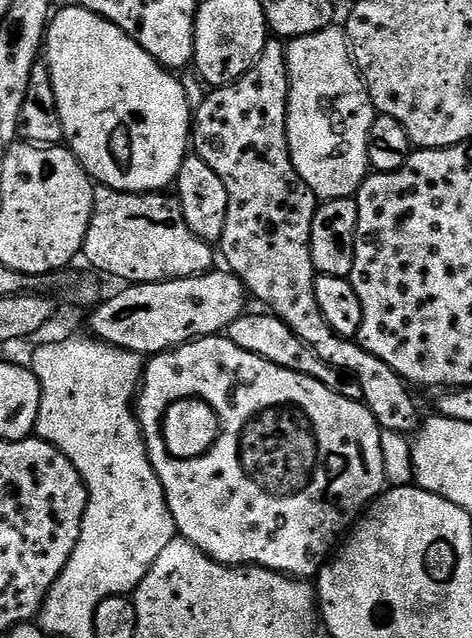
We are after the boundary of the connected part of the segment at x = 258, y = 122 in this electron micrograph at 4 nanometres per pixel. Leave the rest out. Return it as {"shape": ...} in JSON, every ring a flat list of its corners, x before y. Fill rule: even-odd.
{"shape":[[270,39,266,42,263,53,246,74,230,85,215,88,213,91,207,92,206,98,202,100,202,106,196,111,196,116,192,121,193,152,200,159,204,159,204,163,208,163,208,167,212,167,212,171,216,171,216,175,220,175,220,179,224,179,224,188,228,190,228,219,224,223,224,235,220,242,220,248,222,248,222,253,220,249,221,260,222,257,226,260,225,268,242,280,243,285,252,294,253,300,255,297,256,300,263,301,266,304,263,306,273,313,274,316,279,317,308,347,312,347,312,351,316,351,316,355,320,355,320,359,324,359,324,363,328,363,336,370,350,374,351,377,356,379,356,383,360,383,360,391,362,392,361,402,366,406,366,410,376,419,379,429,385,431,387,434,410,432,410,434,413,434,419,428,420,417,418,421,418,405,414,402,413,395,410,394,412,392,411,386,399,373,392,371,392,367,388,367,388,363,384,363,384,359,376,359,376,355,364,351,361,345,355,343,353,340,336,335,336,331,332,331,332,327,328,327,328,319,324,319,324,315,320,315,320,303,316,303,316,287,314,286,316,270,312,263,312,251,310,250,312,219,316,215,320,201,319,198,314,196,309,187,302,182,290,158,288,135,286,134,286,116,288,115,289,102,290,76,288,75,288,63,286,62,286,45,281,40]]}

